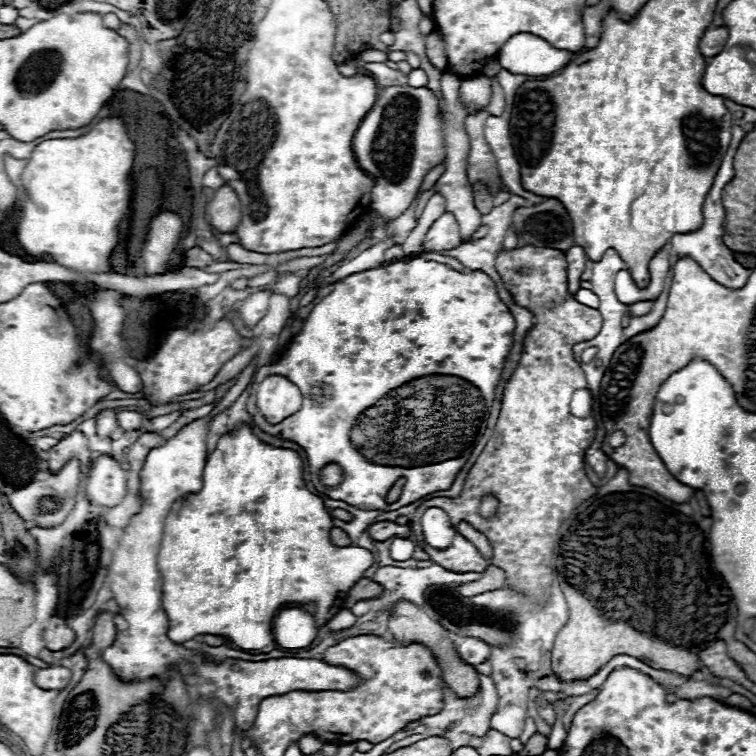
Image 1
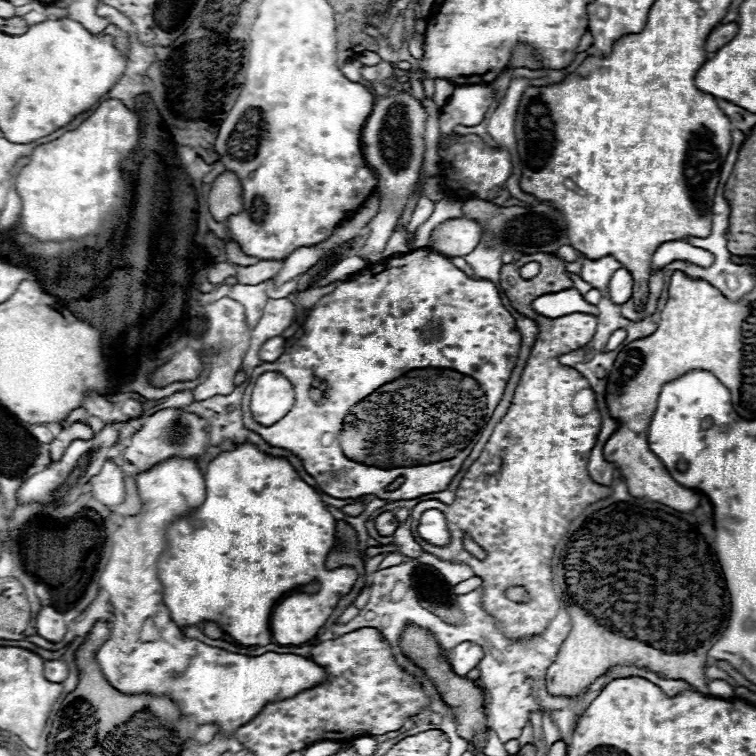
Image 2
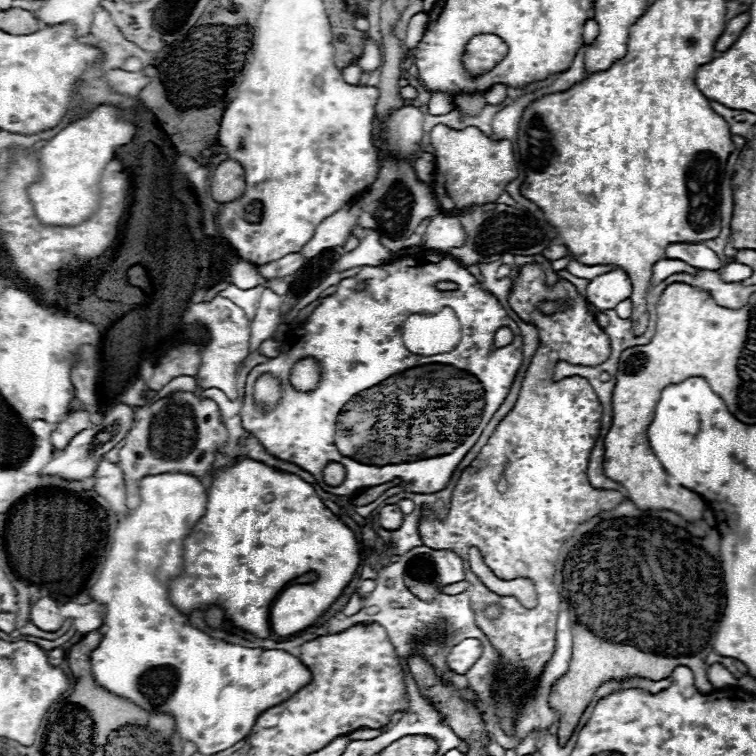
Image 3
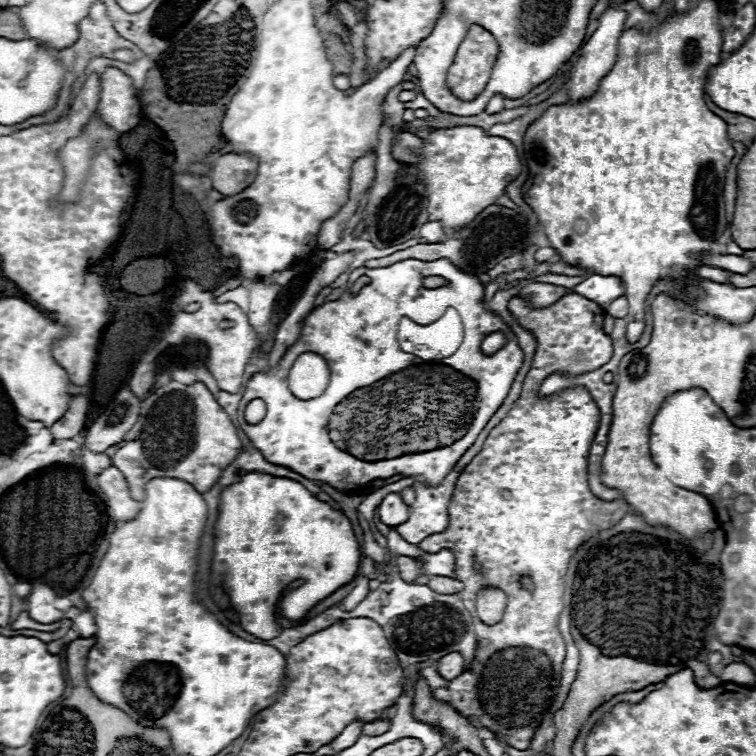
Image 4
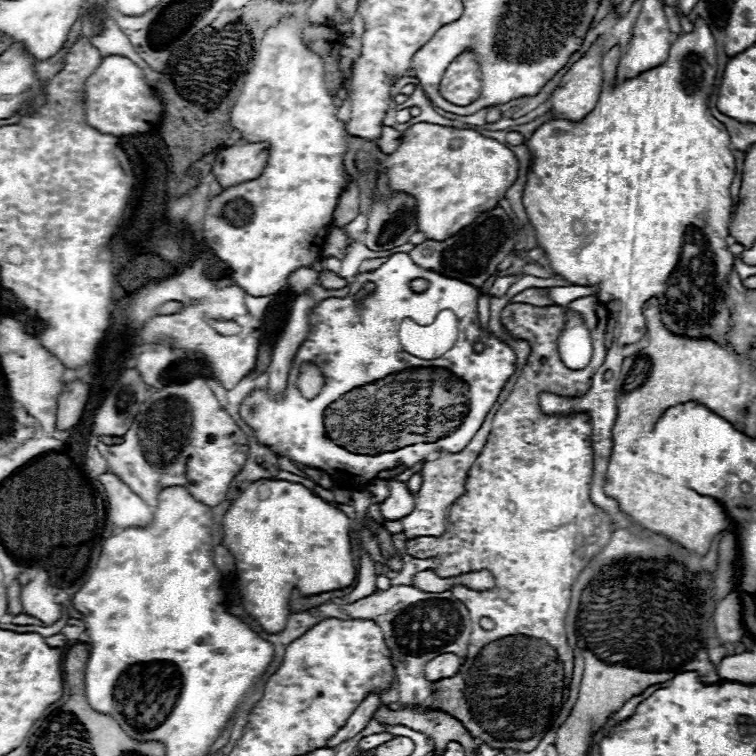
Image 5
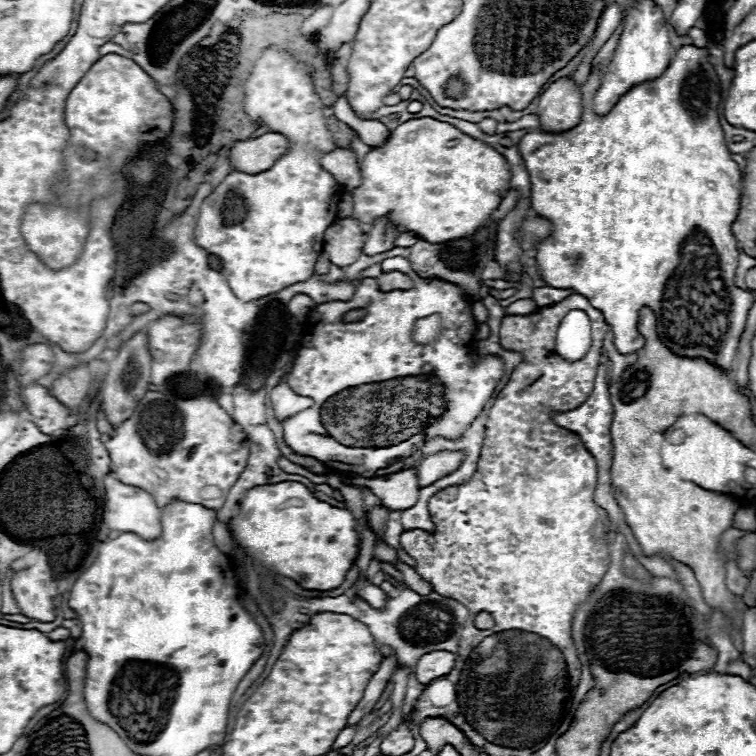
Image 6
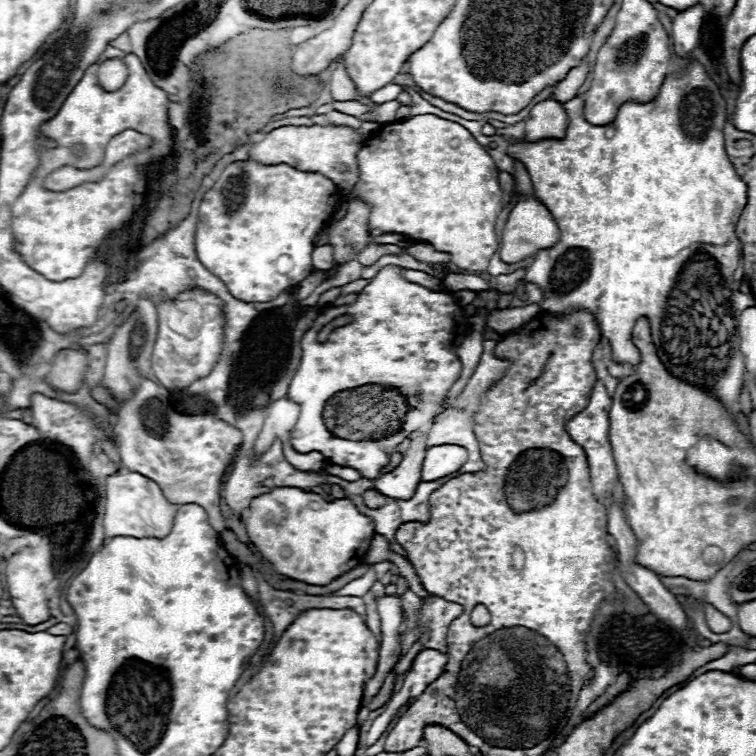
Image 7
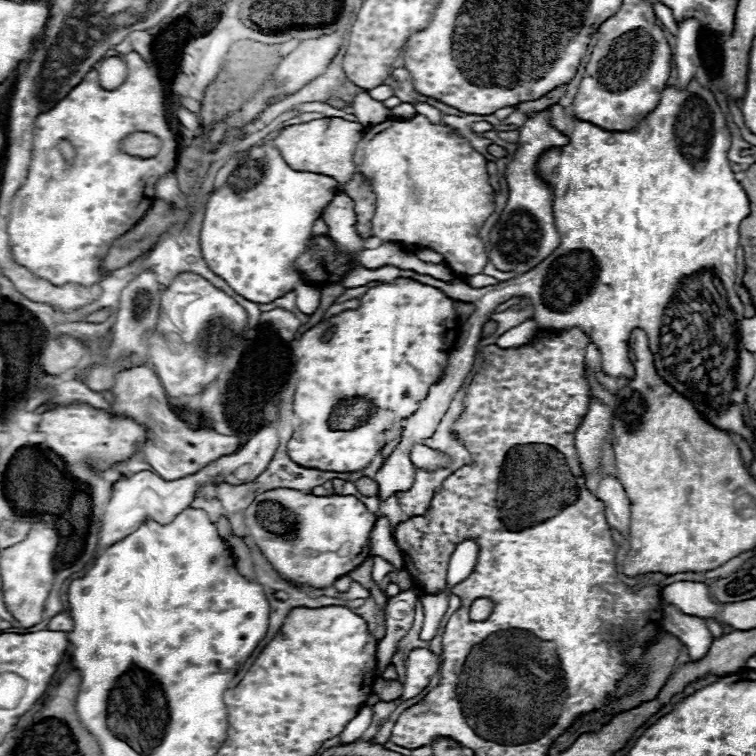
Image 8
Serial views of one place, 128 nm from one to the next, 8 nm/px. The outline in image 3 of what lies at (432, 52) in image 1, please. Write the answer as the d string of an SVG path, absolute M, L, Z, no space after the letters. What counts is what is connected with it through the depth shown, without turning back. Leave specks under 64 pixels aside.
M432 94L430 102L428 102L428 112L434 114L434 116L440 116L440 114L448 114L452 110L452 102L450 102L450 96L446 94Z

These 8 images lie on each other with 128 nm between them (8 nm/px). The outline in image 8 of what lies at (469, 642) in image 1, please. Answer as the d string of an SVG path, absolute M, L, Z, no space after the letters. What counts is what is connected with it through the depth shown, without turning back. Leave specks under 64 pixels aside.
M414 648L406 660L406 686L402 700L416 696L422 688L428 686L432 674L438 670L438 656L426 648Z

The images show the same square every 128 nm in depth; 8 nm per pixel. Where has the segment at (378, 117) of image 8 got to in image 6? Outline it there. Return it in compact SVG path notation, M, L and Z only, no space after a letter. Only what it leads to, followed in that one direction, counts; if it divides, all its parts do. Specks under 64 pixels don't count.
M346 44L344 48L340 48L334 54L334 60L332 60L332 90L334 90L336 96L344 96L344 92L348 88L346 64L348 64L348 58L350 58L350 46L352 44Z

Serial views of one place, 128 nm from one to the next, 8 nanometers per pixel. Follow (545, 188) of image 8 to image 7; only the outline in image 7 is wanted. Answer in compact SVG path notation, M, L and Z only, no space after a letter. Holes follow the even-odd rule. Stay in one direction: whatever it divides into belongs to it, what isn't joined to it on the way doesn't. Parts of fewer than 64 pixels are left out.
M548 98L540 104L536 104L530 112L530 120L526 120L526 142L538 142L538 140L562 140L566 132L566 112L562 110L562 104ZM520 196L518 204L512 208L506 226L502 230L502 240L500 240L500 258L506 264L514 264L526 258L534 258L540 250L550 248L558 242L560 238L560 230L552 218L552 214L548 212L548 208L536 200L534 196Z

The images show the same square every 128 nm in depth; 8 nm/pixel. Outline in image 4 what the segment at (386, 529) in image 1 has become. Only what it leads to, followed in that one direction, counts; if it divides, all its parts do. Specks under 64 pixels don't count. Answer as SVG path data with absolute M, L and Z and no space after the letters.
M390 492L382 498L378 512L380 512L380 520L388 526L400 526L408 518L408 506L404 504L402 496L396 492Z

